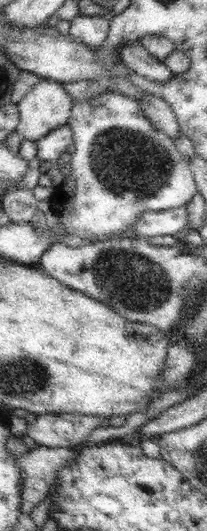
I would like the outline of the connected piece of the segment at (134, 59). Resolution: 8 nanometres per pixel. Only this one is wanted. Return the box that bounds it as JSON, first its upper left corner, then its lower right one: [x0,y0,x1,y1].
[121,41,174,83]

